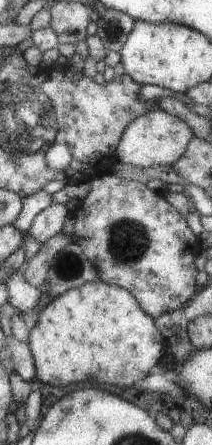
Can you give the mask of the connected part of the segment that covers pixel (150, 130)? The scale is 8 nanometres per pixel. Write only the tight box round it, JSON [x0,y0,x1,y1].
[117,109,194,172]

